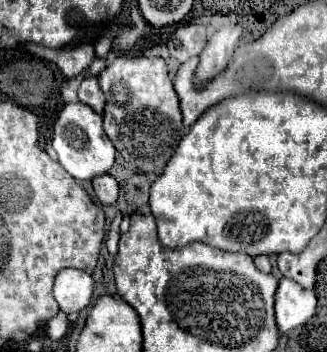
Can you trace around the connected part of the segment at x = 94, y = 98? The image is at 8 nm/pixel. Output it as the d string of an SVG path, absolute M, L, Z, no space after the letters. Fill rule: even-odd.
M86 77L78 89L78 99L86 105L90 105L96 113L102 113L104 109L104 93L100 91L98 77Z

